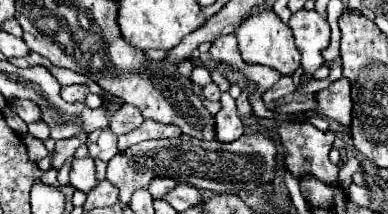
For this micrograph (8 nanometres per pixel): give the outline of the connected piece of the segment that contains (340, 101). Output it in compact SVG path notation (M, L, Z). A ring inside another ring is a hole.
M340 78L332 82L328 88L318 92L318 114L340 122L342 126L352 124L352 100L350 100L350 82Z

